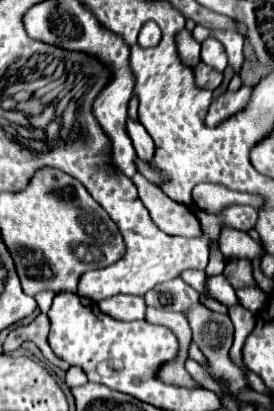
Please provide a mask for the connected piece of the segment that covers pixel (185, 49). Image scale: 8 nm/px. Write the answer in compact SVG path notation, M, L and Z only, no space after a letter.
M183 29L181 35L177 37L177 45L179 45L179 53L183 57L183 61L187 61L187 67L195 67L201 63L201 57L199 57L199 43L193 39L193 35Z

